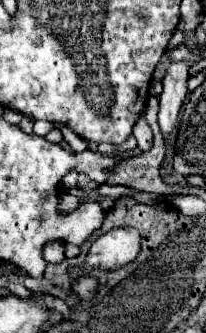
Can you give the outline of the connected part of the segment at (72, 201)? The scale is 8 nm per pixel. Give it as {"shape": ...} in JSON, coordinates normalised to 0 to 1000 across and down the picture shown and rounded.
{"shape":[[[301,580],[291,586],[291,598],[282,598],[282,634],[291,640],[350,640],[359,628],[379,622],[379,592],[359,592],[359,586],[330,586],[330,580]]]}

